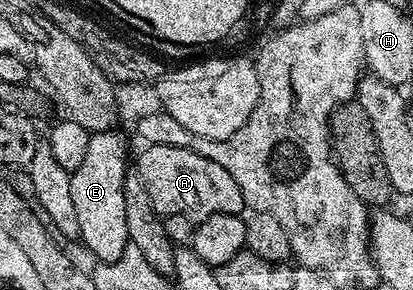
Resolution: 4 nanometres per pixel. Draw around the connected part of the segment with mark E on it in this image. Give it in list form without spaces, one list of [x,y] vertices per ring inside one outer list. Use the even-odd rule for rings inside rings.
[[[118,131],[92,132],[89,147],[81,166],[71,173],[69,191],[73,194],[73,206],[77,209],[78,239],[96,257],[100,264],[117,262],[125,254],[127,227],[125,226],[125,190],[124,178],[125,144]]]

